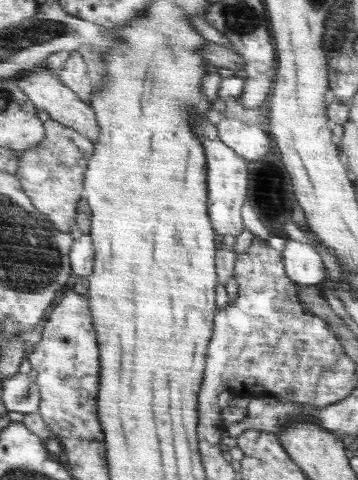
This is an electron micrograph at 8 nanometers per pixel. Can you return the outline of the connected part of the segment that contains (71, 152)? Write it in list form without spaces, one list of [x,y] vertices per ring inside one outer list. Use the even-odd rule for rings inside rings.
[[[53,118],[46,122],[46,128],[48,134],[45,140],[23,153],[16,175],[23,182],[25,192],[33,196],[35,206],[49,216],[61,232],[72,233],[75,231],[77,207],[84,196],[84,180],[95,144],[89,137]]]

